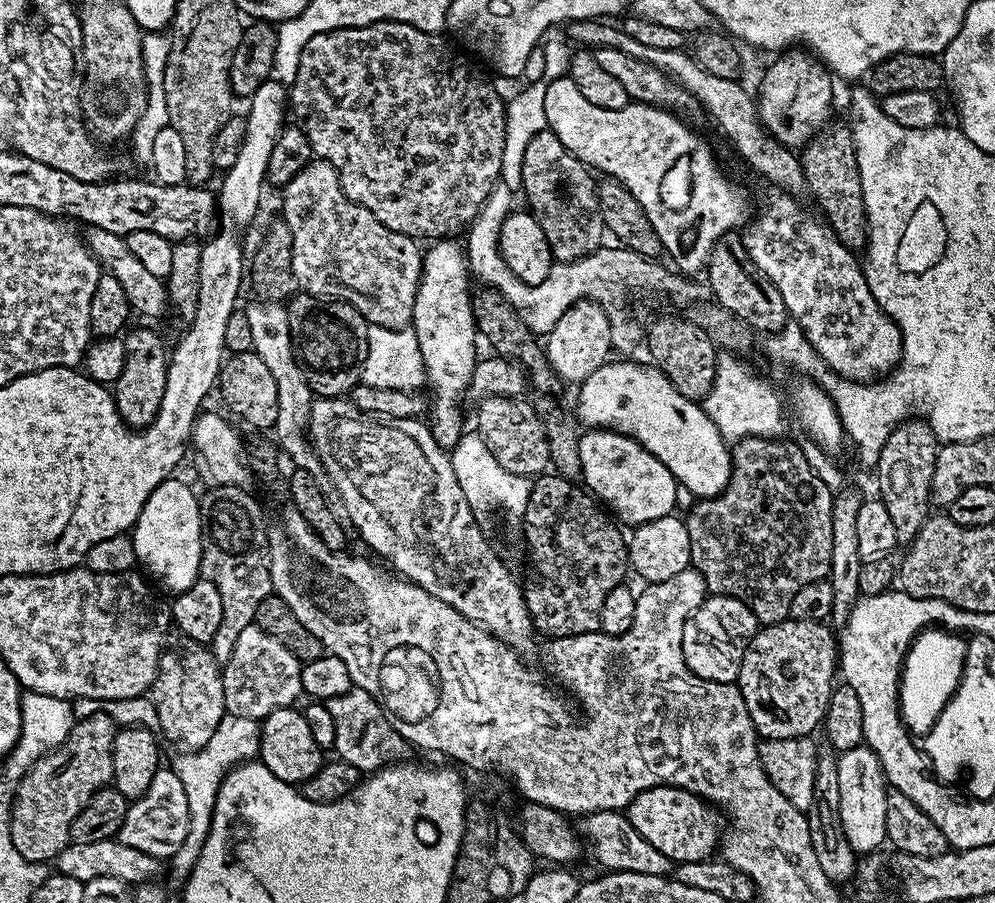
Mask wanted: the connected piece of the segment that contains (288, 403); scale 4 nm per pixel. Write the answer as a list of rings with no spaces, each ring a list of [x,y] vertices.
[[[257,301],[250,306],[247,305],[244,311],[249,319],[250,331],[253,334],[254,346],[252,349],[269,367],[274,382],[278,385],[278,418],[272,427],[279,442],[277,445],[282,452],[283,450],[286,452],[295,467],[305,468],[316,477],[321,477],[324,472],[323,468],[316,453],[311,448],[307,436],[314,393],[296,358],[292,335],[290,334],[288,309],[279,301]]]

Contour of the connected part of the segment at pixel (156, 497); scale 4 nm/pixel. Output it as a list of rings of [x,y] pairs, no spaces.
[[[176,479],[164,480],[152,491],[150,498],[146,498],[146,506],[142,506],[142,514],[138,514],[130,529],[139,567],[153,581],[161,580],[172,594],[185,592],[195,582],[200,576],[202,558],[201,501]]]

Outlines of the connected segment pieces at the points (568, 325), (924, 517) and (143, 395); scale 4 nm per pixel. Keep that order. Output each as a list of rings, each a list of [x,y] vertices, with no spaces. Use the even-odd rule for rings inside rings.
[[[579,300],[558,322],[552,331],[547,333],[546,355],[548,365],[561,380],[569,385],[579,386],[583,381],[610,360],[611,330],[613,321],[608,321],[605,309],[599,303],[590,300]]]
[[[923,418],[905,420],[886,438],[874,461],[878,499],[886,506],[894,522],[894,534],[901,545],[911,544],[928,521],[932,504],[932,479],[938,451],[936,435]]]
[[[134,328],[123,337],[126,362],[122,366],[122,374],[118,374],[116,379],[114,395],[118,414],[130,428],[139,430],[147,428],[160,413],[162,394],[166,390],[170,348],[164,345],[163,338],[154,329]]]

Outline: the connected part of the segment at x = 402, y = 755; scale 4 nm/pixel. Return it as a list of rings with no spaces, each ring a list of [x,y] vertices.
[[[353,686],[348,693],[327,700],[330,714],[334,717],[334,749],[341,761],[356,767],[361,774],[371,774],[393,762],[409,759],[410,745],[388,720],[382,706],[366,690]]]

